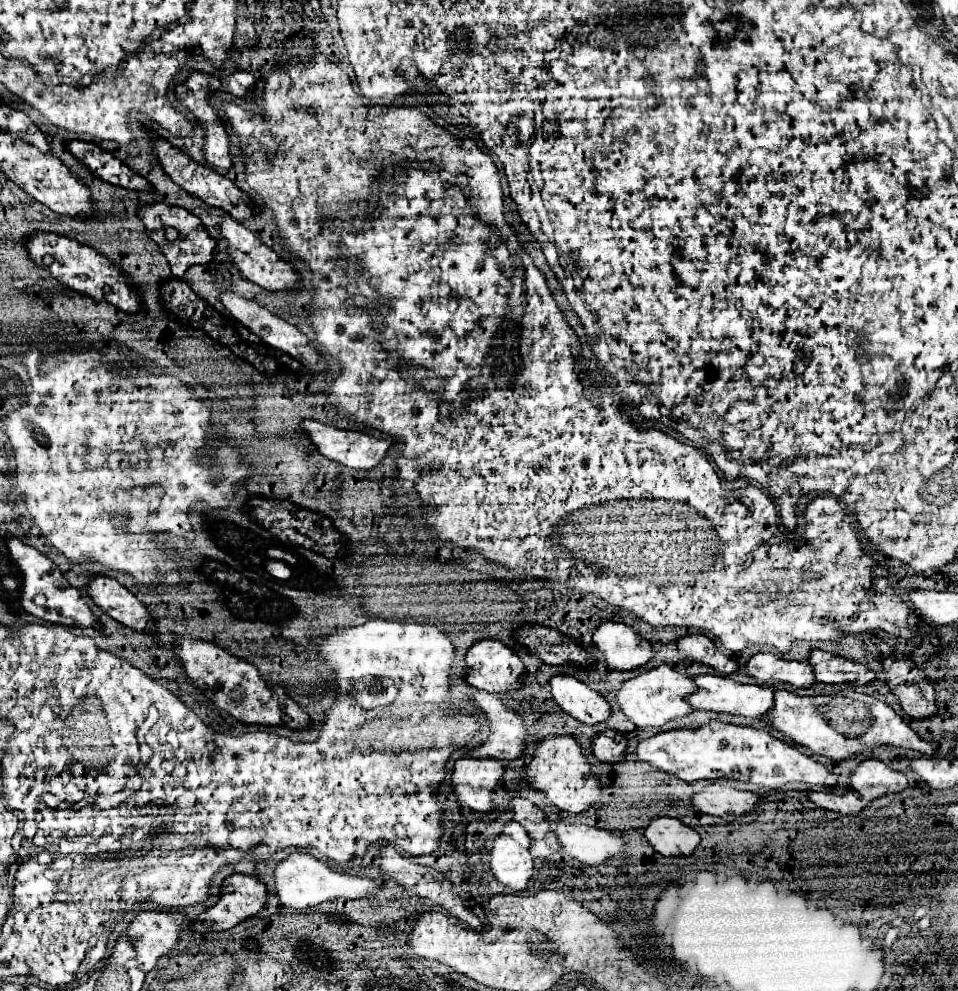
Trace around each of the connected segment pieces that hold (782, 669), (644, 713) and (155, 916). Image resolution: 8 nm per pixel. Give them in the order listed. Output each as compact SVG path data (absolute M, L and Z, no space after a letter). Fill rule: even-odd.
M771 653L753 655L747 661L745 671L763 685L789 683L795 689L809 689L817 683L813 667L807 661L787 661Z
M661 665L657 669L645 671L635 679L629 679L621 685L621 691L617 693L617 701L623 709L623 713L637 725L637 727L663 727L671 719L687 717L695 709L685 701L687 695L695 693L699 687L695 681L691 681L689 675L675 671L673 667Z
M141 911L129 925L127 935L133 939L137 949L137 963L145 973L149 973L163 955L175 949L181 925L185 921L187 917L183 913Z

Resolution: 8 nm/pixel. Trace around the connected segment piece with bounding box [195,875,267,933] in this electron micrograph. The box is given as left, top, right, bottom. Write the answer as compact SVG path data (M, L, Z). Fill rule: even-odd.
M231 875L225 881L219 901L203 913L203 921L195 921L195 931L227 931L265 909L267 887L253 875Z

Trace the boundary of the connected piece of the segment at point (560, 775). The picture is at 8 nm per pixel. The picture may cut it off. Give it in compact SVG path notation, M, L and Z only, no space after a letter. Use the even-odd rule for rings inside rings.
M551 737L551 739L541 741L537 745L537 757L533 757L531 765L525 767L523 773L529 775L529 779L525 781L527 787L547 795L547 799L559 805L559 809L563 811L583 813L595 807L601 799L601 785L593 777L589 761L585 753L581 751L581 745L573 737ZM589 777L591 777L591 783L587 783Z

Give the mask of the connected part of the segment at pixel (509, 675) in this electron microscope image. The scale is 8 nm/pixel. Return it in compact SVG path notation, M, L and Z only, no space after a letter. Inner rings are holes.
M493 639L479 641L471 647L467 653L467 665L471 669L467 675L467 683L489 693L503 693L503 691L519 689L523 685L523 677L527 675L525 663L519 659L519 655L505 643L493 641Z

